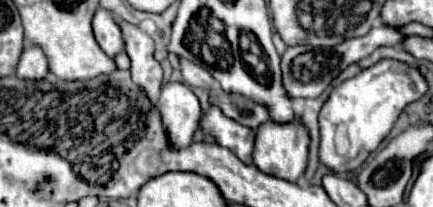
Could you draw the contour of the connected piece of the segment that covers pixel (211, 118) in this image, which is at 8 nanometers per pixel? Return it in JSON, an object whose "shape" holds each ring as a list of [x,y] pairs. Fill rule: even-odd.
{"shape":[[[210,105],[200,119],[200,129],[214,137],[220,147],[230,149],[242,163],[252,163],[252,149],[256,133],[250,127],[240,125],[238,121],[226,117],[218,107]]]}

